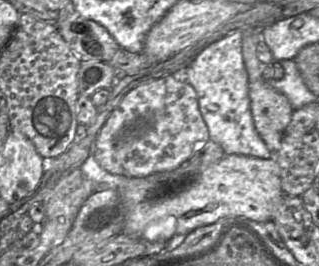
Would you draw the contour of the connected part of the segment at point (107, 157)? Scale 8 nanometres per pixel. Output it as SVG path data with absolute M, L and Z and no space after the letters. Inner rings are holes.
M168 74L127 92L101 127L92 155L107 172L127 177L146 177L173 171L188 162L199 145L209 140L209 131L199 110L195 89L178 74Z

